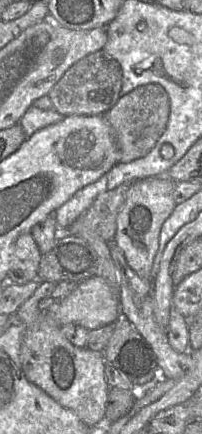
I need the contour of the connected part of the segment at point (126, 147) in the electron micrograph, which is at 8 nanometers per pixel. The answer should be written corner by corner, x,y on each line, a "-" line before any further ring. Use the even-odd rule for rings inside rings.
147,84
134,89
104,114
113,129
120,153
119,163
129,163
147,155
164,133
170,115
170,100
159,84

